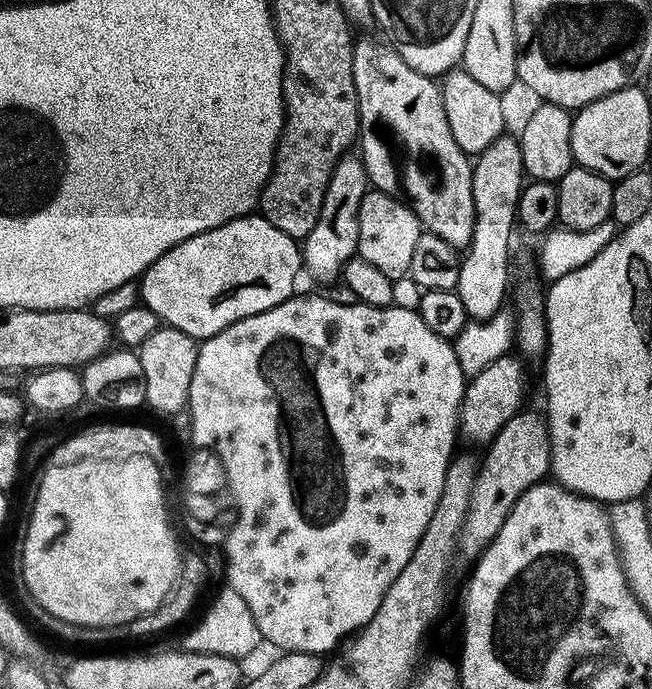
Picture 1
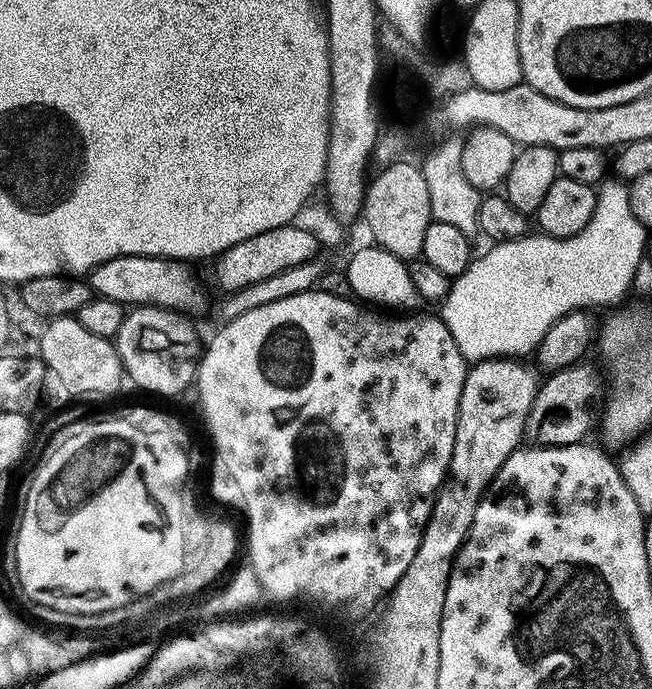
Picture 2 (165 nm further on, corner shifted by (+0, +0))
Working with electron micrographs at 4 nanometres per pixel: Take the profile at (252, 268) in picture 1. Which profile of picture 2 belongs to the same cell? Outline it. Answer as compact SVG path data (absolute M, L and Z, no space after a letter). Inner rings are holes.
M119 256L92 269L87 273L86 281L95 295L125 306L156 305L192 314L204 300L204 292L192 268L191 263L162 256Z

